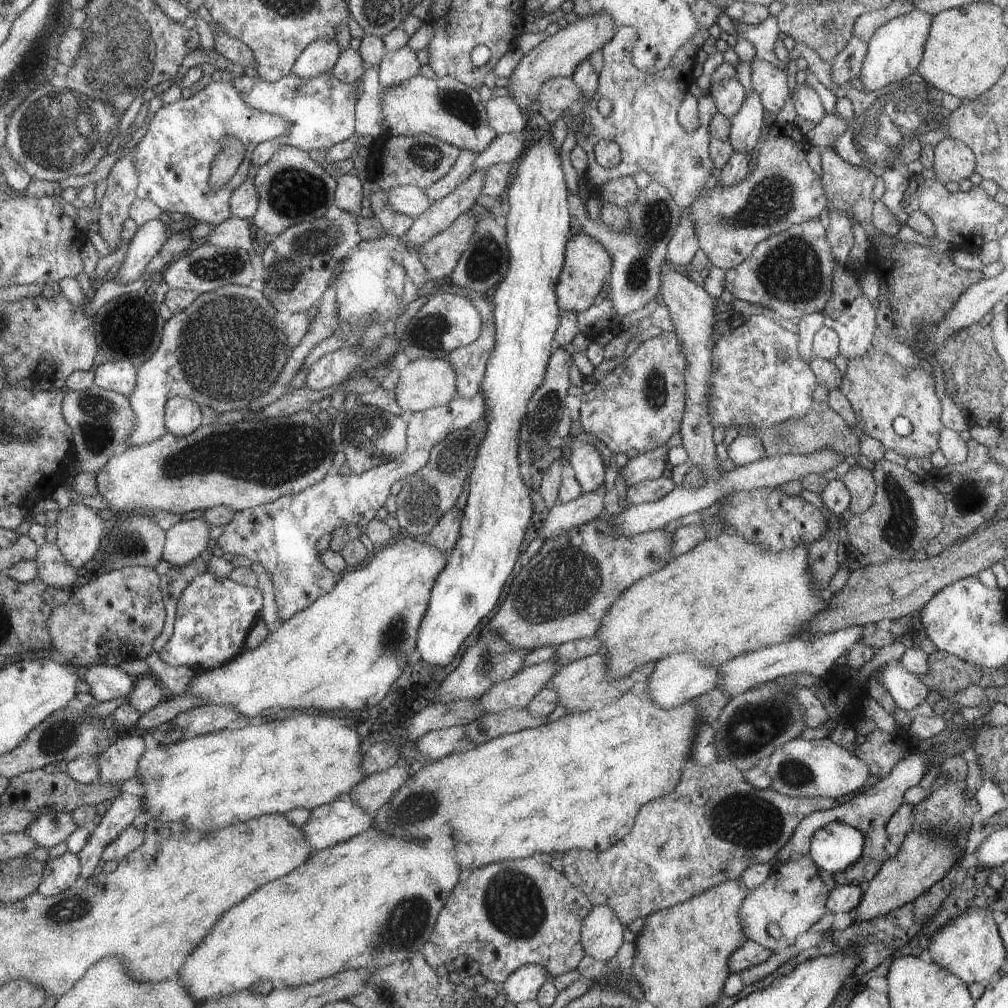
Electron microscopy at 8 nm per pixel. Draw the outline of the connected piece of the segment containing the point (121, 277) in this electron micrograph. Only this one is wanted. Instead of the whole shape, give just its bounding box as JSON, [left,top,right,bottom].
[115,219,169,285]

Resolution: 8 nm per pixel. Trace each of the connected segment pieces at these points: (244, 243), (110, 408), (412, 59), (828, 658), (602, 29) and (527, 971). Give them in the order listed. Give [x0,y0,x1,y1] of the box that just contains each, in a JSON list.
[[205,216,252,251],[62,386,137,478],[378,44,420,90],[715,626,864,698],[508,13,615,112],[503,965,551,1004]]

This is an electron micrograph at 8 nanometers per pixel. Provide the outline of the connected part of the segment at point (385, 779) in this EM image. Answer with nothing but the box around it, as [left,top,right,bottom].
[346,765,410,813]

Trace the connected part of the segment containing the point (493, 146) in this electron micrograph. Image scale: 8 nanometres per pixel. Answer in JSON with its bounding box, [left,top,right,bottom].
[474,130,526,171]

